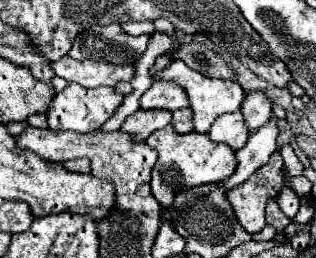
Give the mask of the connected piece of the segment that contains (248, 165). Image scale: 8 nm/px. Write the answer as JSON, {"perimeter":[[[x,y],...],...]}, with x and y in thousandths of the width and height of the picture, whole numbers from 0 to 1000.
{"perimeter":[[[845,469],[839,492],[813,500],[813,516],[794,516],[782,562],[769,578],[750,585],[750,609],[756,609],[756,647],[744,655],[744,671],[699,702],[699,717],[712,717],[718,733],[731,725],[750,725],[756,709],[769,709],[801,663],[813,663],[820,647],[832,647],[851,609],[877,585],[877,523],[883,523],[883,492],[877,492],[877,469]]]}

